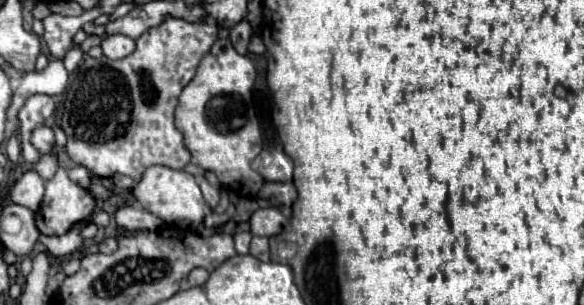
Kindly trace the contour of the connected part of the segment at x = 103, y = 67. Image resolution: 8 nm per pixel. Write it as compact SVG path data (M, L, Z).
M163 19L137 39L135 51L121 61L85 55L71 75L61 117L69 157L103 179L119 173L129 175L135 183L147 167L157 163L185 169L191 155L175 127L175 107L183 87L195 77L199 61L217 37L217 25Z

